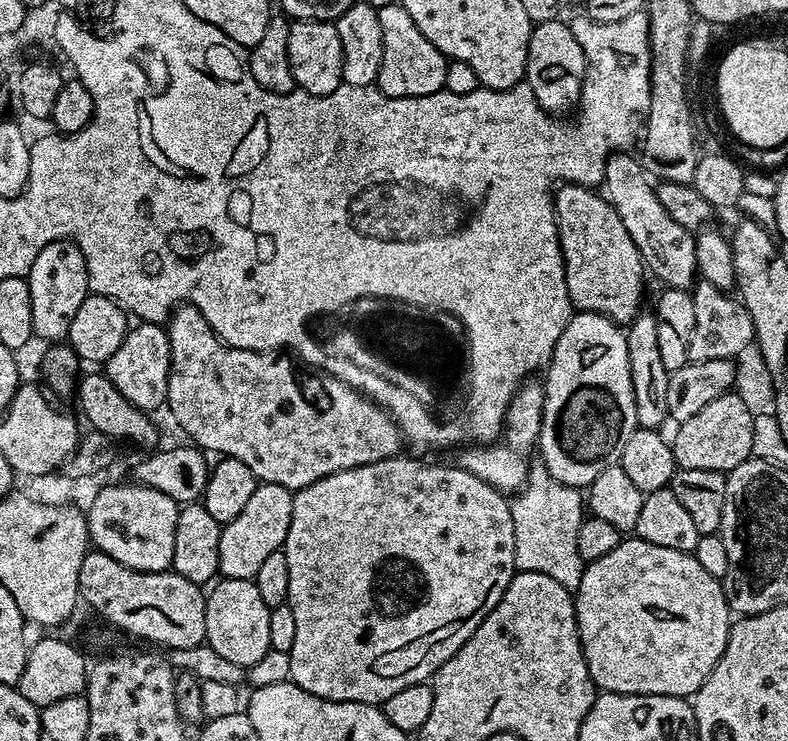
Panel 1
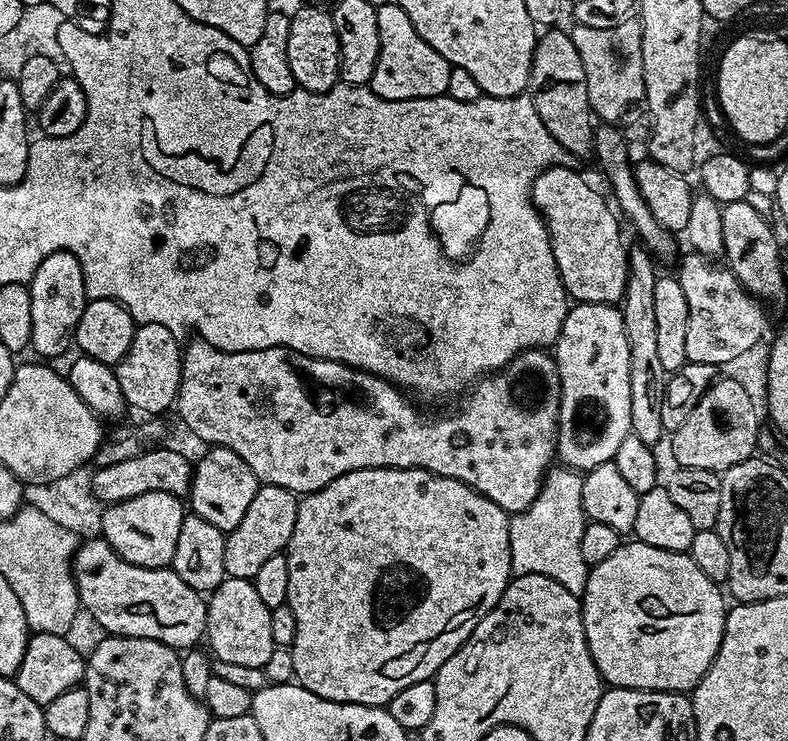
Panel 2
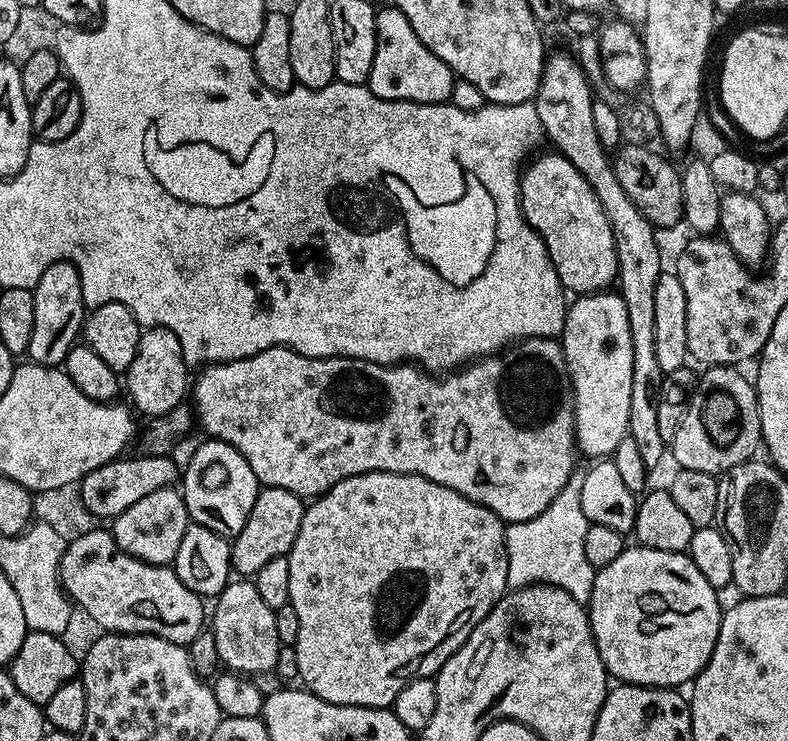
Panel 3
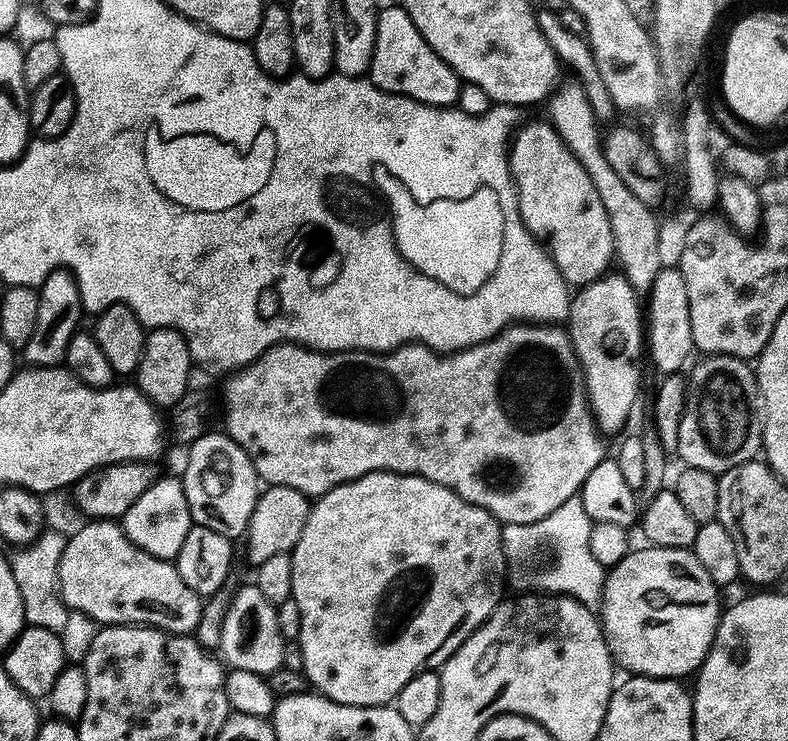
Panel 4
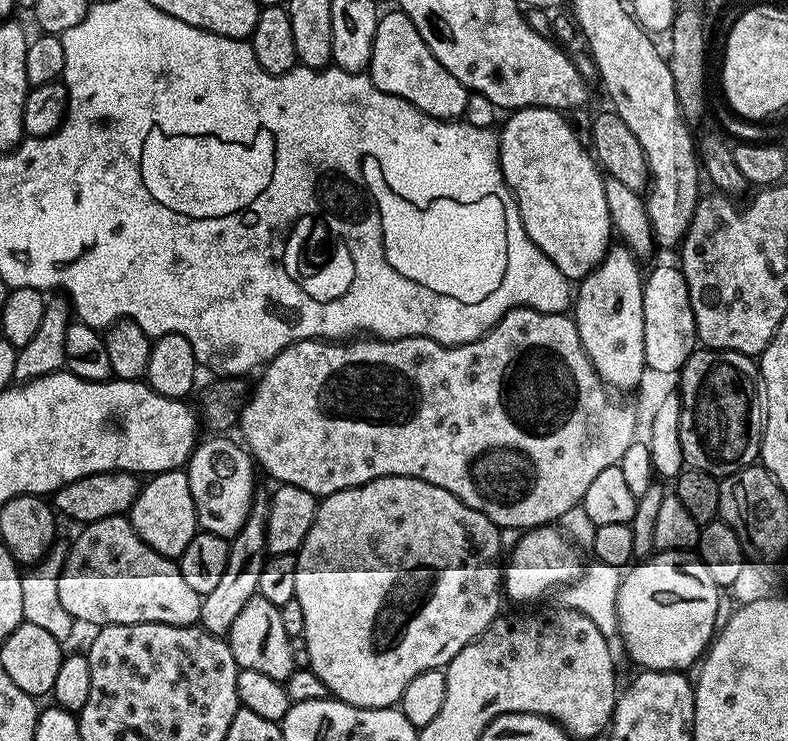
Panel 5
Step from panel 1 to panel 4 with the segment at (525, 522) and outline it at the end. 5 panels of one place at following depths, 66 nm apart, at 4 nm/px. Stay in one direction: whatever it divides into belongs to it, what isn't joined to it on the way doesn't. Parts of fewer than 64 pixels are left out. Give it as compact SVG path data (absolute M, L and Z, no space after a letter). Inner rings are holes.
M579 495L562 502L554 514L546 514L538 522L529 524L505 524L501 527L504 559L510 568L510 584L516 590L535 590L540 594L555 594L570 596L586 607L595 609L600 602L600 595L604 589L606 570L594 562L590 554L590 530L592 519L586 514ZM539 552L548 552L552 564L544 564L535 568L532 564L524 564L531 556Z

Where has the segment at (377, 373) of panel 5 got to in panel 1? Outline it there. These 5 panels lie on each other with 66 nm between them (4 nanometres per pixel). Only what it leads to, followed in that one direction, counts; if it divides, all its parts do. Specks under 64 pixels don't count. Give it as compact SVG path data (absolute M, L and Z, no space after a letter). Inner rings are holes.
M193 304L179 305L169 315L166 327L170 340L170 362L172 363L170 366L170 378L168 379L166 408L167 411L172 411L172 416L176 419L177 426L189 436L187 439L205 453L213 454L212 452L217 452L215 454L217 457L246 462L246 466L250 466L250 470L256 475L257 481L265 484L277 484L289 490L305 488L335 472L350 470L358 466L366 466L379 460L389 460L392 456L401 455L402 448L400 448L400 444L402 445L402 433L400 425L392 419L391 415L381 405L376 403L371 395L365 394L353 388L352 385L344 383L337 376L320 375L312 370L299 372L296 369L297 361L291 355L281 354L276 350L255 352L245 348L229 348L216 335L216 331L212 329L210 322L206 322L206 318L202 318L202 314ZM525 382L517 388L516 393L512 395L512 400L508 404L508 415L504 418L505 429L502 438L487 446L468 446L458 460L459 467L465 468L470 474L474 474L478 478L482 478L482 482L486 482L490 486L494 486L500 492L505 494L515 494L528 483L530 469L528 469L528 460L524 455L528 451L537 447L540 438L540 415L542 414L542 406L544 405L544 386L543 383Z

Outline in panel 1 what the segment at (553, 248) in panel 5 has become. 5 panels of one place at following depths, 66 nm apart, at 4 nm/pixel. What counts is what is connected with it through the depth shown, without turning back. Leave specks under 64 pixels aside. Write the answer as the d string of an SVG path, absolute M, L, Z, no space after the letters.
M564 182L555 189L556 225L560 231L560 249L564 255L566 290L572 299L573 309L582 312L597 312L621 326L627 326L640 315L644 300L644 276L646 269L634 238L622 226L622 218L599 191L583 184Z

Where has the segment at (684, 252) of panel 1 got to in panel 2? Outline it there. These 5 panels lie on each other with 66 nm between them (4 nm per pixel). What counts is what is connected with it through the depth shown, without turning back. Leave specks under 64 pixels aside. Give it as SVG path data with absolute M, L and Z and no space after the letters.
M600 122L595 125L594 157L596 156L605 178L608 179L609 186L612 187L613 197L611 196L611 199L614 201L619 215L625 221L628 219L632 223L633 230L640 235L639 243L647 248L657 261L663 262L663 260L670 259L676 252L676 244L672 241L675 240L673 233L663 228L658 222L658 218L654 218L654 214L650 214L650 206L646 206L646 202L638 190L633 161L628 161L628 144L616 127L617 125L612 122Z

